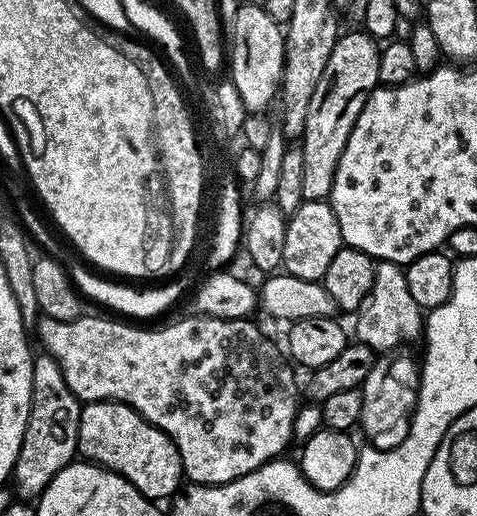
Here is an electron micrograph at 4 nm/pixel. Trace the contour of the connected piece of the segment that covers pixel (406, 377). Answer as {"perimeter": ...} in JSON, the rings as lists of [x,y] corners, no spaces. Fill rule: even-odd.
{"perimeter":[[[403,349],[383,353],[376,358],[373,369],[369,371],[368,377],[360,387],[362,407],[359,427],[372,437],[369,439],[370,446],[379,451],[393,451],[397,445],[401,445],[403,435],[391,430],[402,420],[404,422],[412,412],[420,389],[421,371],[416,358],[414,360],[403,352]],[[387,433],[388,435],[385,435]]]}

